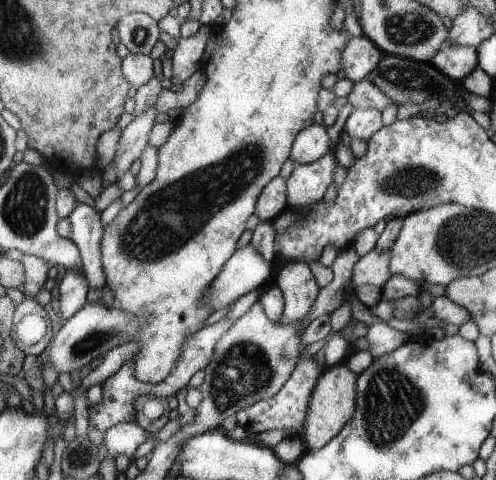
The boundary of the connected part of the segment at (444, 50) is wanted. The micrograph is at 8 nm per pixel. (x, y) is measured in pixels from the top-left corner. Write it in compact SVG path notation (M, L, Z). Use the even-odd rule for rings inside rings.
M446 41L440 46L438 54L434 54L430 63L445 74L446 78L460 84L463 78L478 67L476 48L448 44Z

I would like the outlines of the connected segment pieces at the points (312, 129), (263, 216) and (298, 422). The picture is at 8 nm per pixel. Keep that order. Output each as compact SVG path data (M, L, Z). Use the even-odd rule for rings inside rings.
M325 125L307 126L297 134L293 142L293 154L290 160L296 165L305 165L318 160L325 152L330 150L330 130Z
M284 178L270 180L264 190L260 192L258 204L256 204L256 215L260 222L271 222L288 208L286 198L286 183Z
M300 355L292 376L290 376L276 396L261 400L236 413L239 432L243 434L262 434L262 432L266 431L286 430L286 432L290 432L291 436L301 438L301 434L304 432L310 396L322 372L323 368L318 366L318 362L314 358Z

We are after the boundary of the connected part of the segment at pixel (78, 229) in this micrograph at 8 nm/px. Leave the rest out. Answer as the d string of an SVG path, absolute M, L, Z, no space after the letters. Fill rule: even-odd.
M86 202L78 204L68 217L72 226L70 239L80 251L81 264L88 287L98 290L102 290L106 284L100 246L104 228L100 216L101 213L96 211L93 204Z

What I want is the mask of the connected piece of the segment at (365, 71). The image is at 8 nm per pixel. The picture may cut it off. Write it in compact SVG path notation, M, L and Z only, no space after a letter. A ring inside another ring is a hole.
M364 35L360 38L352 36L346 42L346 48L342 50L341 71L352 82L367 80L367 76L370 76L372 70L376 70L384 55L380 48Z

